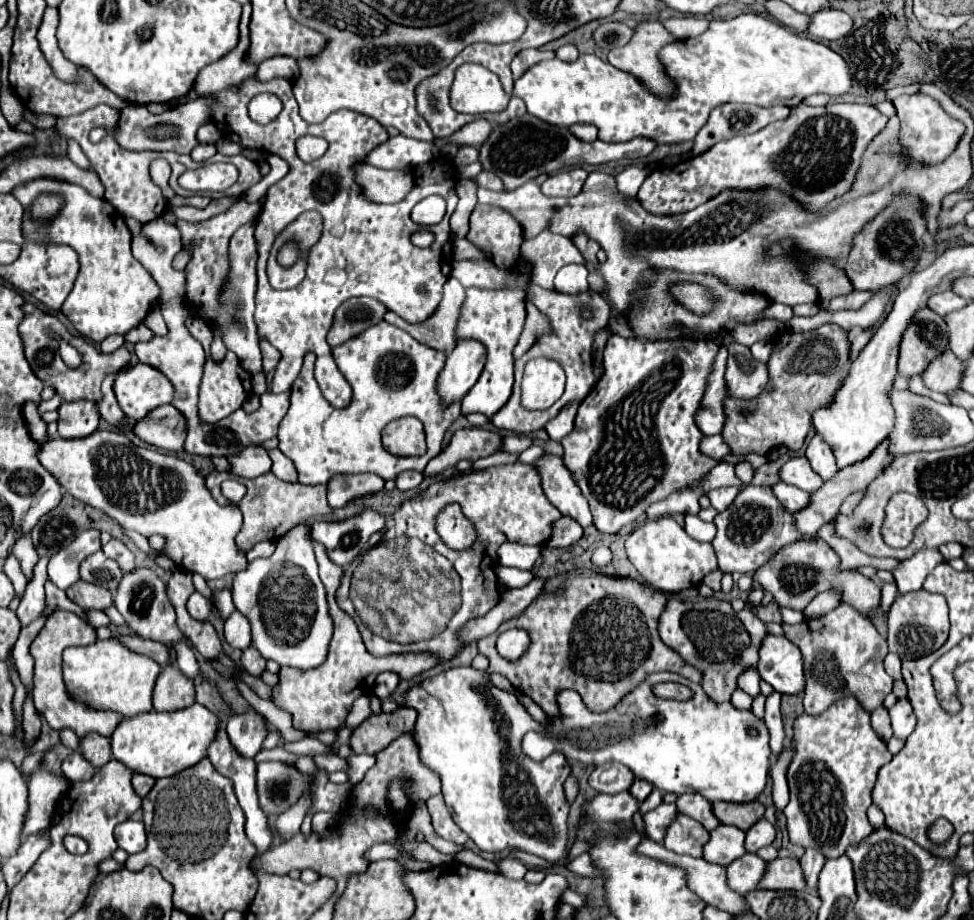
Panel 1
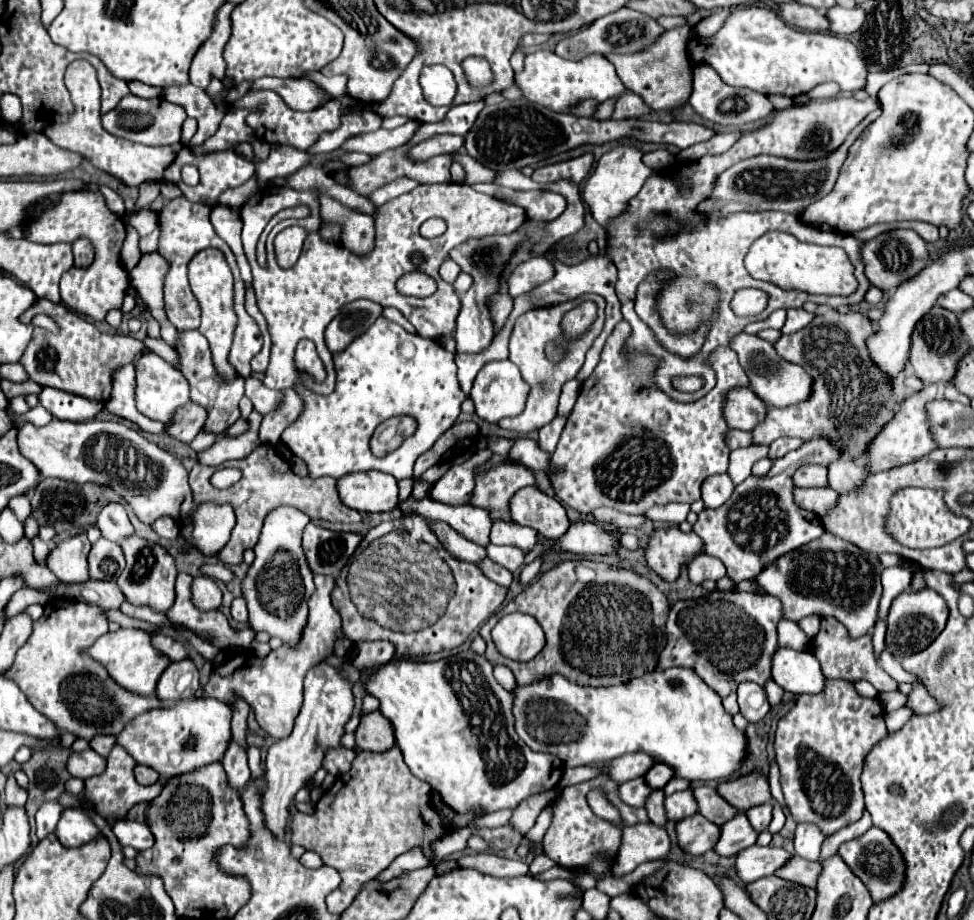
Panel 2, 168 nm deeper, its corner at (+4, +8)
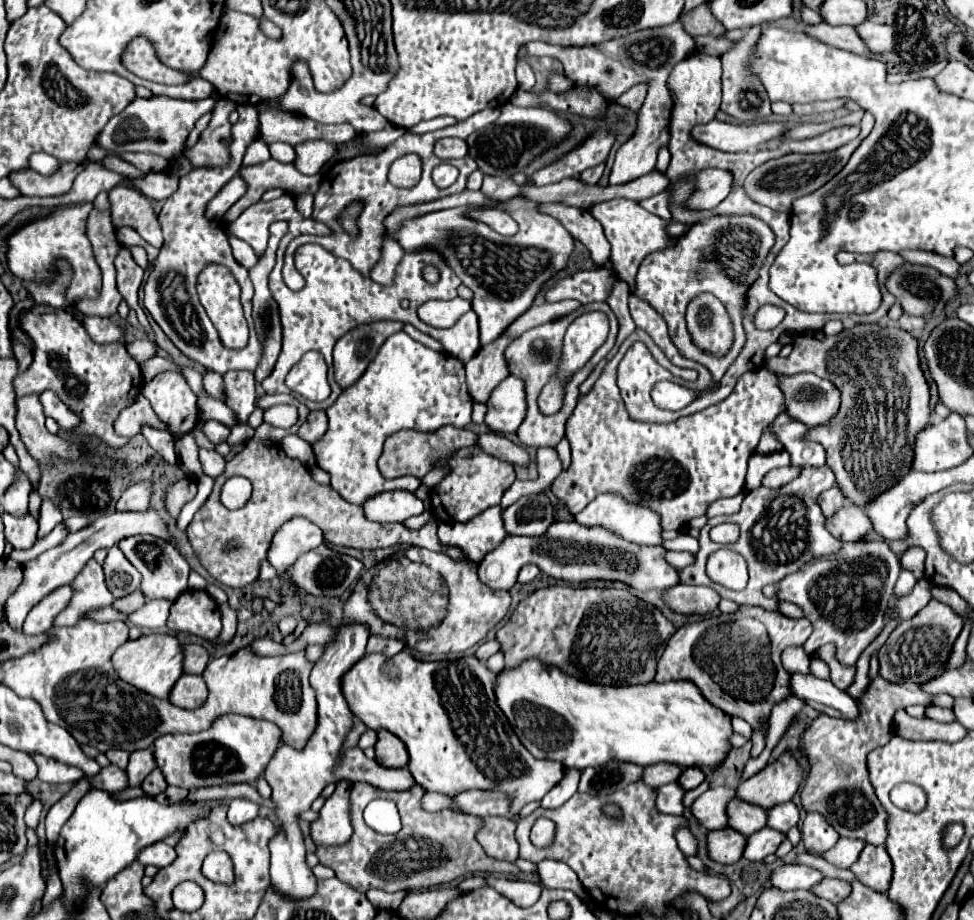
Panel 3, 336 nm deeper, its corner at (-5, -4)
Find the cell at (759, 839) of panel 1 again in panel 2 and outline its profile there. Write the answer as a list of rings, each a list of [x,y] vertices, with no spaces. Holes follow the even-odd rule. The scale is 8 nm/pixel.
[[[772,804],[754,806],[754,808],[750,808],[750,810],[746,812],[746,816],[748,816],[750,824],[752,824],[758,832],[762,832],[762,830],[768,828],[768,824],[770,824],[770,820],[772,820]]]

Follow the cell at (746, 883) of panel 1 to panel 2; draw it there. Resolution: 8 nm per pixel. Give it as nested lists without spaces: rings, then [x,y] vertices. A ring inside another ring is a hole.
[[[754,844],[752,848],[746,848],[736,856],[736,872],[744,880],[744,884],[750,884],[758,878],[774,874],[790,858],[792,854],[786,852],[784,848],[774,848],[774,846],[762,848]]]

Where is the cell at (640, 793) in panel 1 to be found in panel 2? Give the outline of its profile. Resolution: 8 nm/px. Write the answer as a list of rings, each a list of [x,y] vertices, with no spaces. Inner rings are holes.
[[[660,762],[660,764],[654,764],[654,768],[650,768],[650,772],[644,778],[652,788],[658,790],[658,788],[664,788],[674,778],[674,770],[672,766]]]

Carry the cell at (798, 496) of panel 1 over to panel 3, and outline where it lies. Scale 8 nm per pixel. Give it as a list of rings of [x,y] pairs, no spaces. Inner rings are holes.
[[[847,502],[839,512],[835,512],[835,516],[827,518],[825,524],[827,524],[827,530],[837,540],[843,540],[843,542],[857,542],[873,528],[865,510],[851,502]]]

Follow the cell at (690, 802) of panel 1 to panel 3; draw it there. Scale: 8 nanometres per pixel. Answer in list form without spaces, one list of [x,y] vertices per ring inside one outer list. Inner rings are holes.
[[[733,798],[727,804],[727,816],[729,816],[729,828],[741,832],[743,836],[751,836],[753,832],[761,830],[767,822],[767,812],[759,806],[741,802]]]

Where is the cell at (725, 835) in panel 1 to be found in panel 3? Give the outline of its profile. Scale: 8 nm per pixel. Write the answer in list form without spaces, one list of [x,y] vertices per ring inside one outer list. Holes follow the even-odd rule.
[[[761,828],[759,832],[755,832],[755,834],[751,834],[747,838],[747,846],[745,846],[743,858],[751,860],[751,862],[761,862],[767,854],[775,854],[775,850],[779,848],[783,838],[785,838],[785,834],[781,834],[777,830]]]

